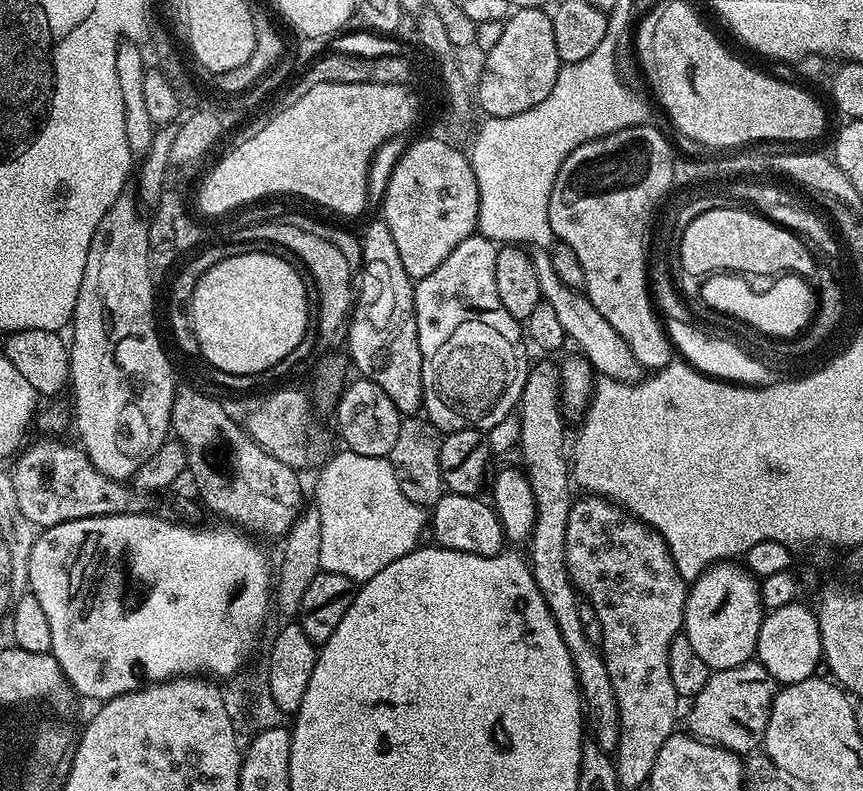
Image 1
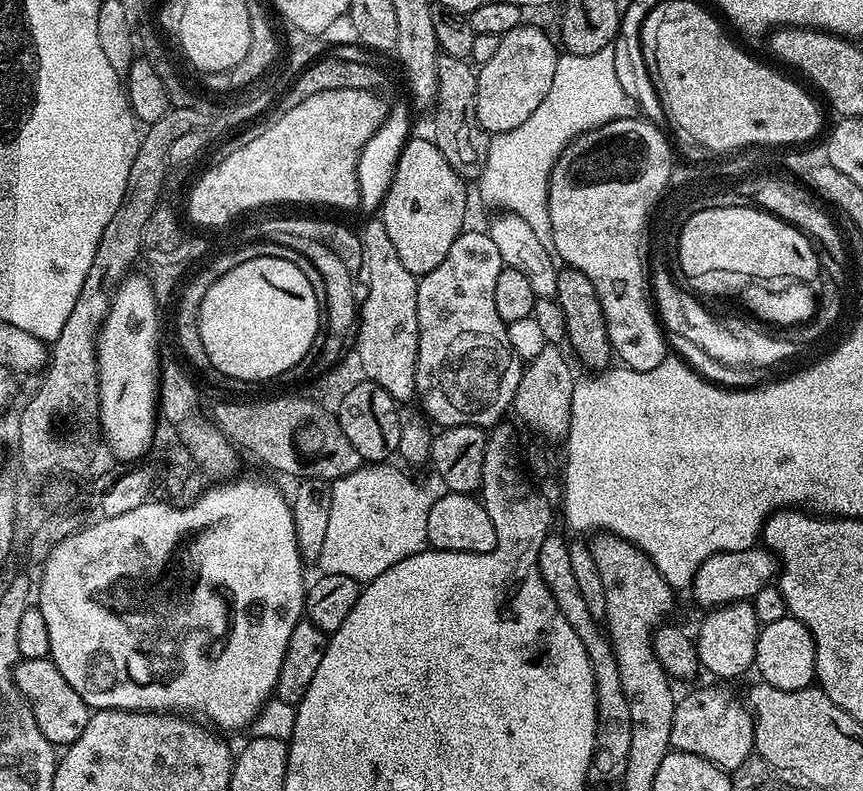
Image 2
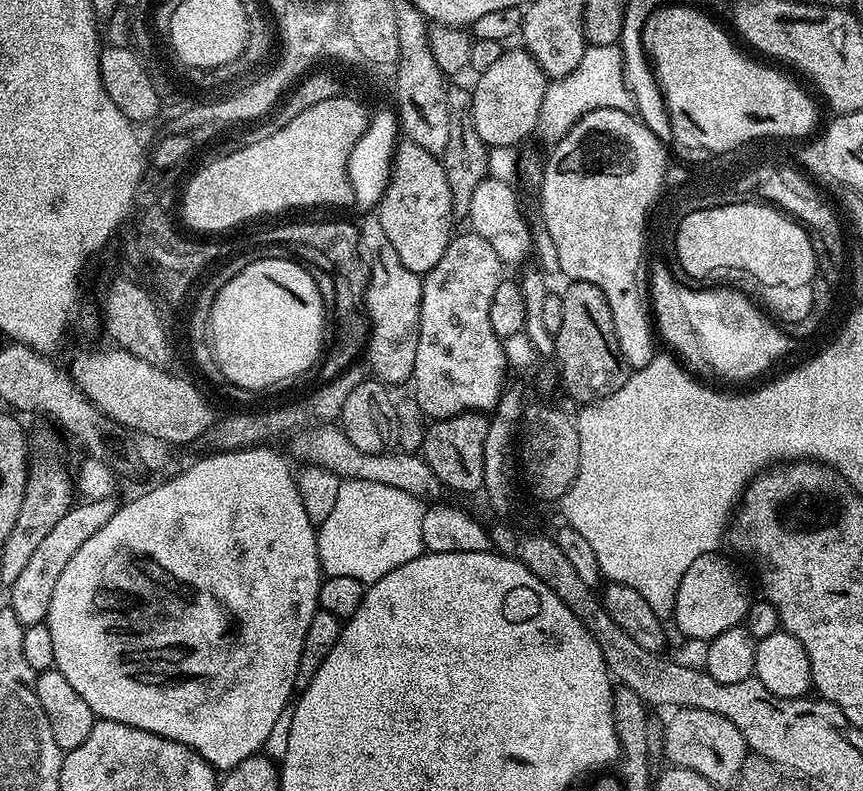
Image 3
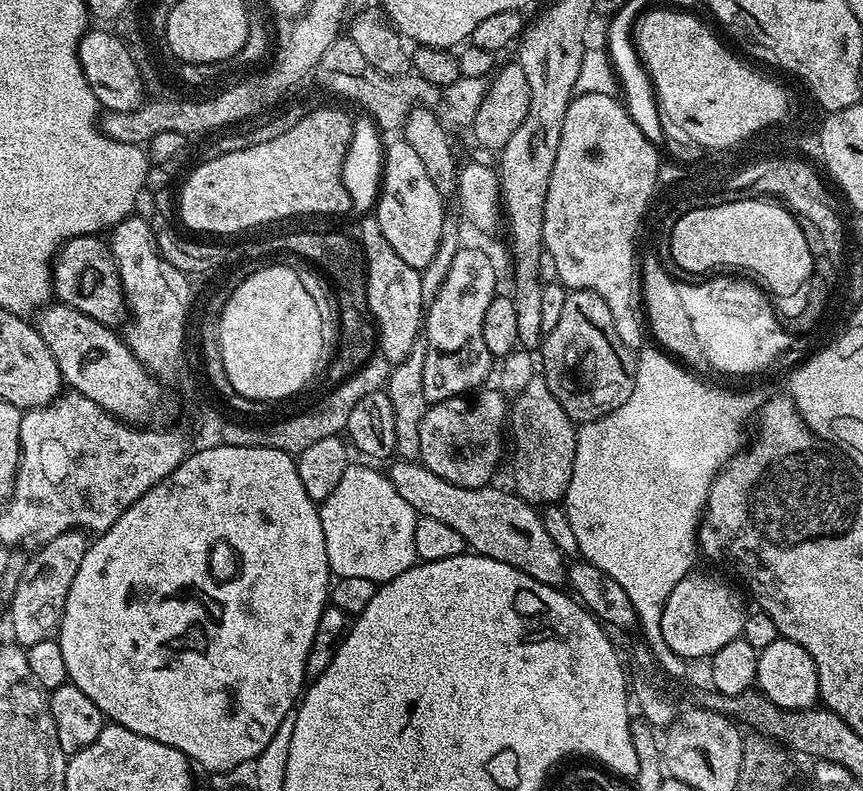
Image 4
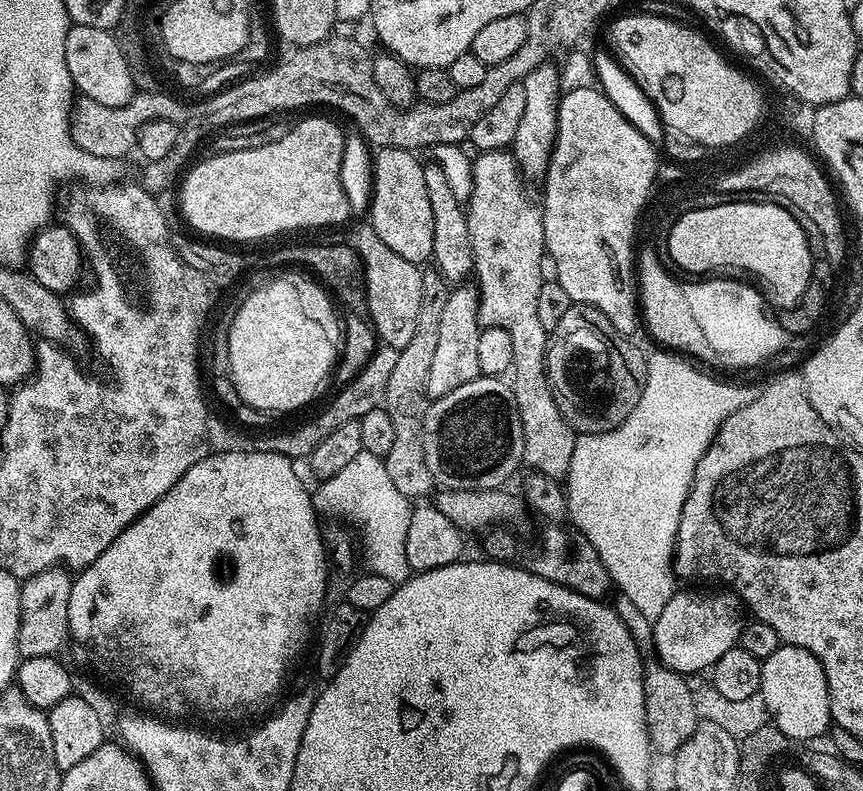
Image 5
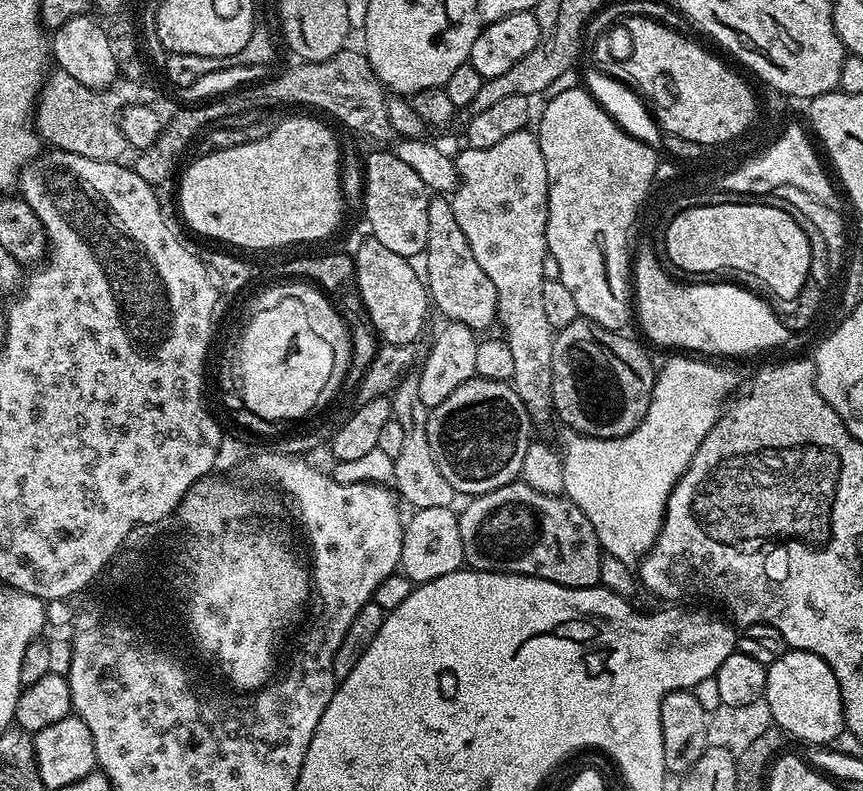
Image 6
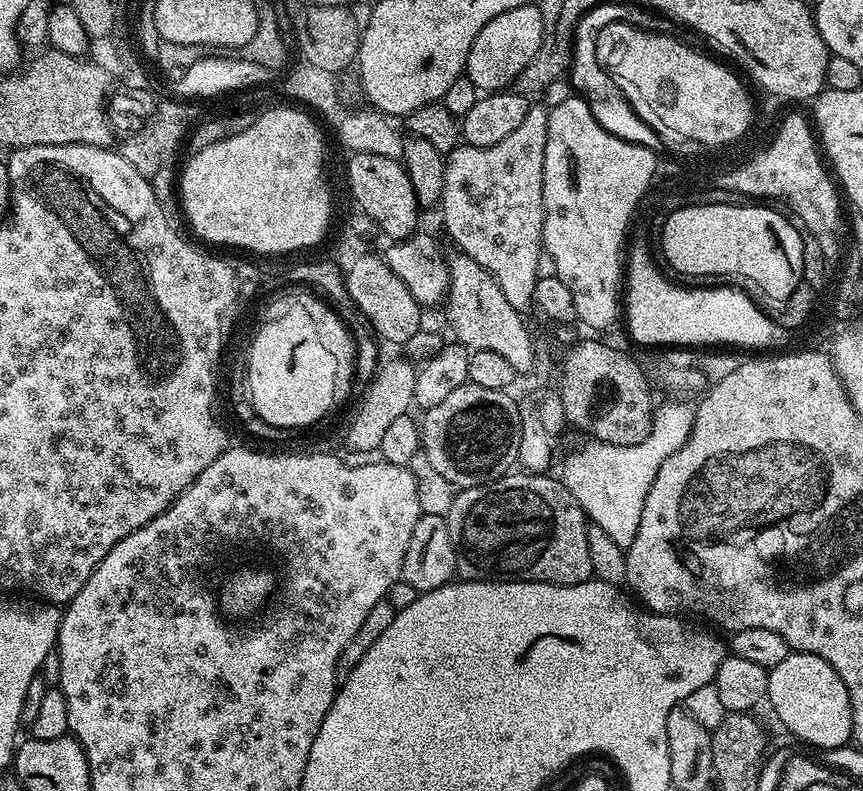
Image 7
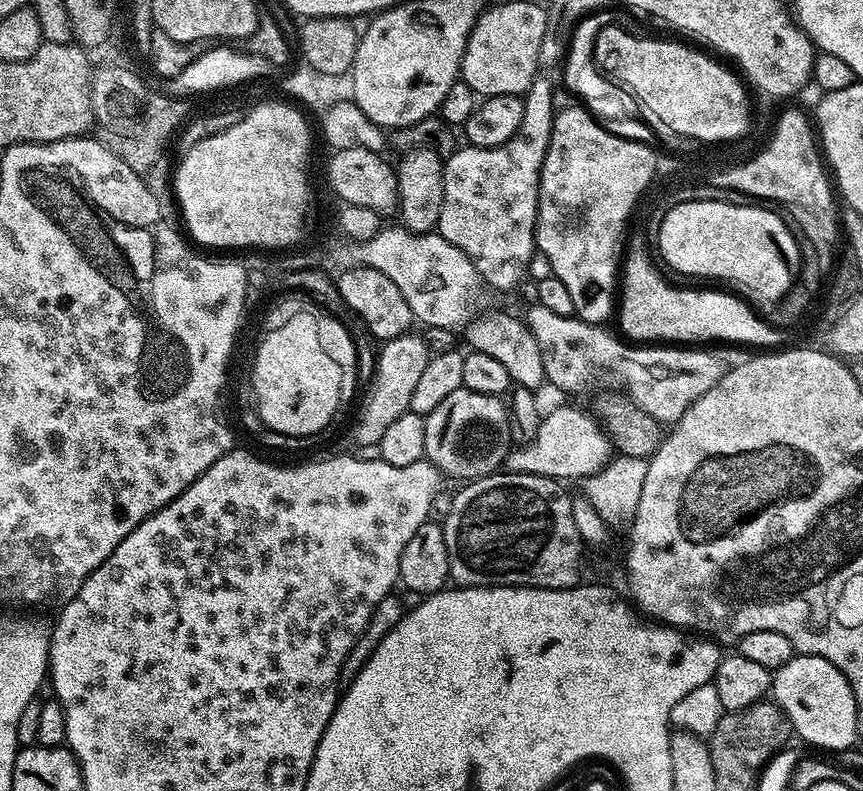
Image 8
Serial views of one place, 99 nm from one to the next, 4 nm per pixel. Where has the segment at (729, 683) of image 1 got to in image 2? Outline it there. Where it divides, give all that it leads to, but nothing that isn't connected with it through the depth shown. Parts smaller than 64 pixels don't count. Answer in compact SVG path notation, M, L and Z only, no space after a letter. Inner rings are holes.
M700 688L676 701L670 742L677 752L698 754L725 770L735 770L754 752L752 714L728 692L720 688Z

